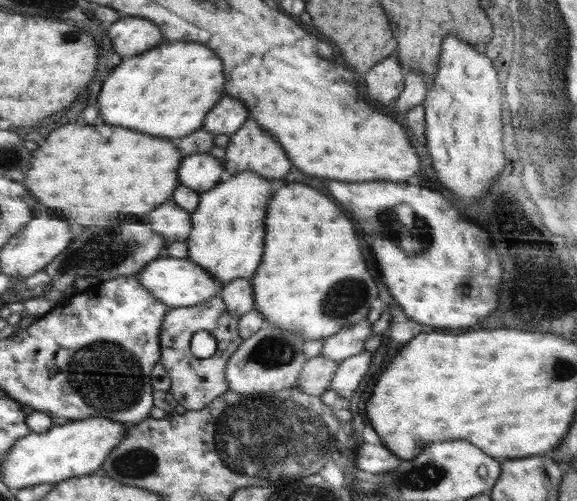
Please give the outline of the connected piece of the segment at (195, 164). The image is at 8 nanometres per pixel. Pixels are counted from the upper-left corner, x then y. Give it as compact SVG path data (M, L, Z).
M200 153L183 159L178 169L178 182L202 195L218 185L225 173L225 161L215 159L210 153Z

